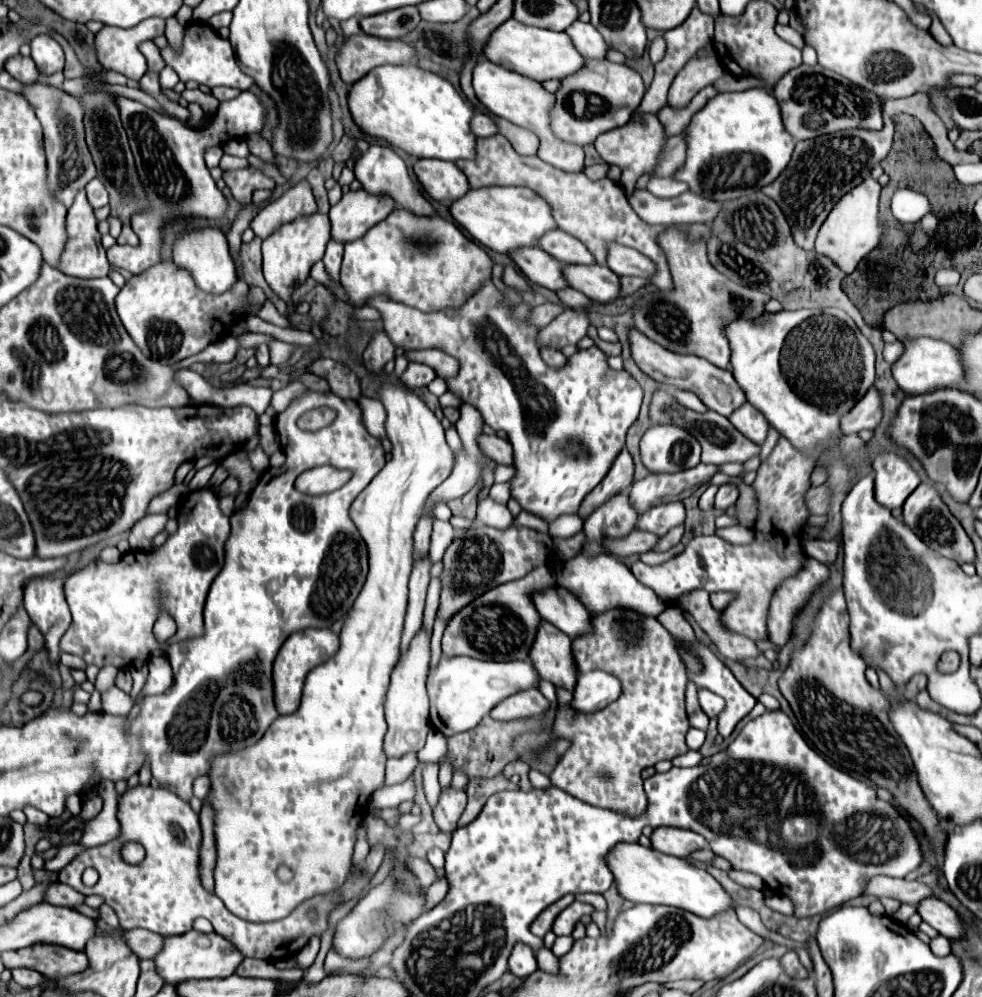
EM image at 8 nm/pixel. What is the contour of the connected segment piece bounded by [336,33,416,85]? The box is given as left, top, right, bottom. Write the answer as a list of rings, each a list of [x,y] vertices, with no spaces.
[[[358,33],[344,37],[344,43],[336,53],[336,65],[342,73],[342,81],[352,85],[378,65],[406,65],[412,63],[414,55],[414,49],[398,39],[388,41]]]

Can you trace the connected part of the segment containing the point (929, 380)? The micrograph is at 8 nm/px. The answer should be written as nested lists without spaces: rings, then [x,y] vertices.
[[[918,337],[912,341],[902,339],[902,345],[904,345],[904,353],[892,365],[892,377],[896,379],[900,389],[904,389],[904,393],[920,395],[920,393],[928,393],[930,389],[934,391],[934,389],[952,385],[962,379],[964,365],[962,365],[962,357],[960,357],[958,349],[954,349],[954,345],[950,345],[946,341],[930,339],[930,337]]]

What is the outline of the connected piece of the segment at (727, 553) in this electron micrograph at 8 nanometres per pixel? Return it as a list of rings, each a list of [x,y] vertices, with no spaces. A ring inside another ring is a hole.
[[[780,437],[770,457],[758,467],[758,475],[752,483],[758,501],[758,517],[752,525],[752,543],[740,546],[718,537],[694,537],[686,545],[684,553],[662,565],[650,567],[642,561],[636,561],[632,565],[634,577],[642,585],[654,589],[666,603],[670,603],[670,595],[674,591],[706,589],[734,593],[734,599],[720,611],[720,625],[752,641],[768,639],[766,619],[772,593],[776,593],[782,581],[794,577],[806,561],[800,531],[810,517],[804,495],[810,489],[810,475],[814,465],[816,461],[812,461],[812,457],[804,457],[804,453],[800,453],[786,437]]]

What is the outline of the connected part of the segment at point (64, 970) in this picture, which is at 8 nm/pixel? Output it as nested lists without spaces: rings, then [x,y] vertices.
[[[30,945],[16,951],[6,951],[2,955],[6,969],[28,967],[40,971],[48,979],[56,979],[58,975],[80,973],[88,967],[88,959],[82,951],[64,949],[56,945]]]

